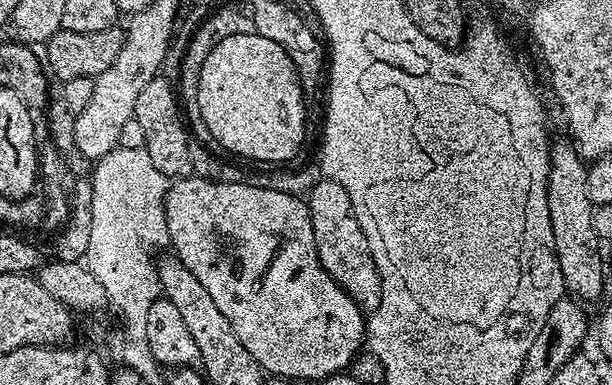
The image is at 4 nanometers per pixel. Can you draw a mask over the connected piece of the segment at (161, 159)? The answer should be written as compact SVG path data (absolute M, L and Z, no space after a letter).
M156 76L141 88L141 96L137 96L135 119L141 124L147 137L146 152L149 160L153 160L157 172L161 172L168 180L186 178L192 173L189 160L189 144L193 141L189 127L181 113L181 99L176 87L164 76Z

